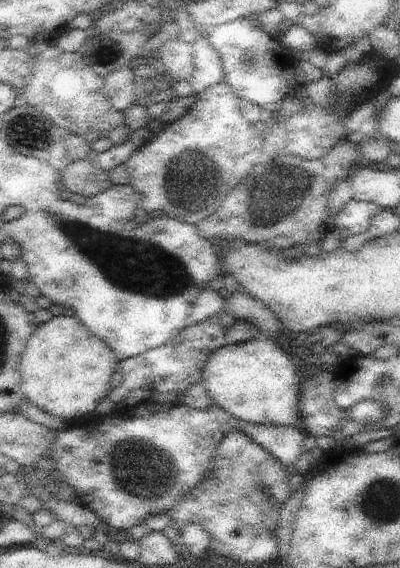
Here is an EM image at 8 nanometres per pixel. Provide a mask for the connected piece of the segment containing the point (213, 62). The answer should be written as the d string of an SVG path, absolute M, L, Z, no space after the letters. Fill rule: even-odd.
M206 35L198 37L194 43L195 69L190 81L193 91L198 94L225 79L224 66L218 52L212 47Z

